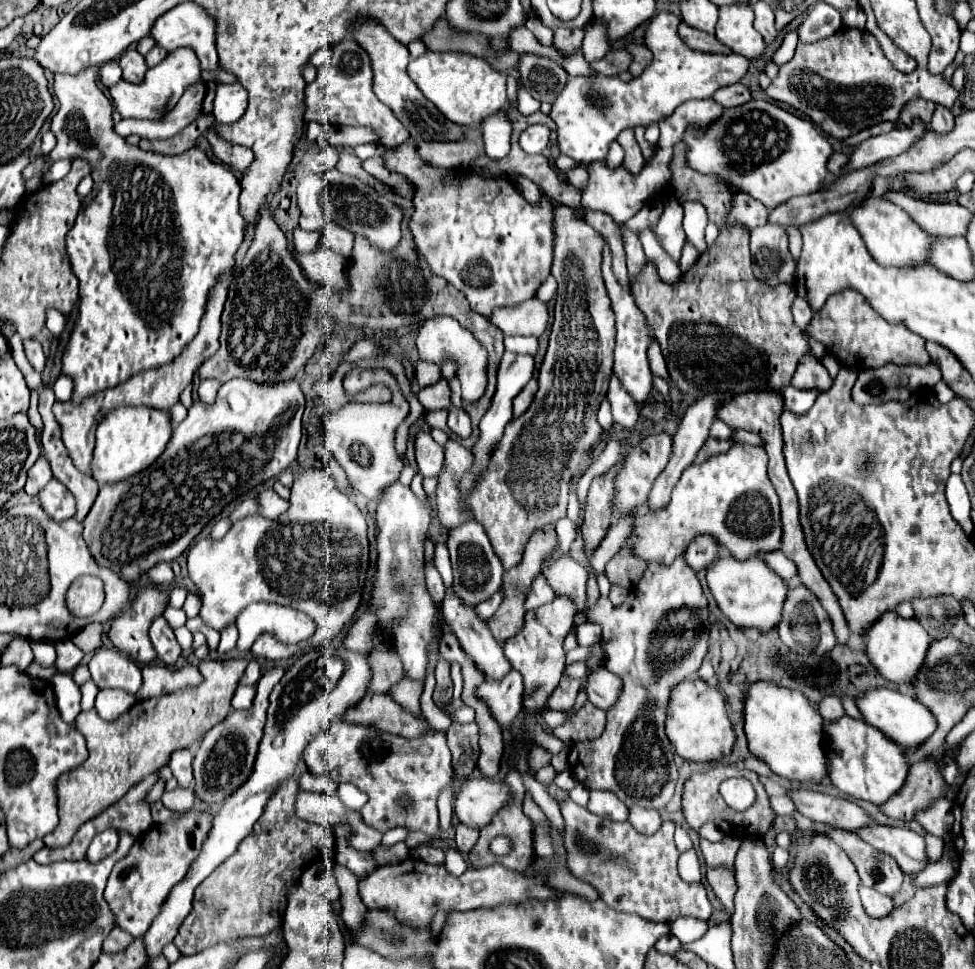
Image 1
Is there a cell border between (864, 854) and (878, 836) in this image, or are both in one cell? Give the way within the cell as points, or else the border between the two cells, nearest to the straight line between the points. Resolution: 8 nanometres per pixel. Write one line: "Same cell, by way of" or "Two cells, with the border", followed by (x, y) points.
Two cells, with the border (854, 832), (862, 841), (869, 843), (878, 851), (891, 855), (906, 875)

